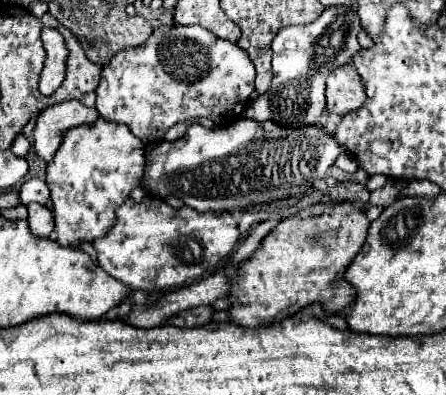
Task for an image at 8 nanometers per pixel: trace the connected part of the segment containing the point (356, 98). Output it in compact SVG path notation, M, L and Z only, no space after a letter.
M351 63L337 67L327 77L327 111L329 113L349 113L365 101L365 89L361 77L355 73Z

